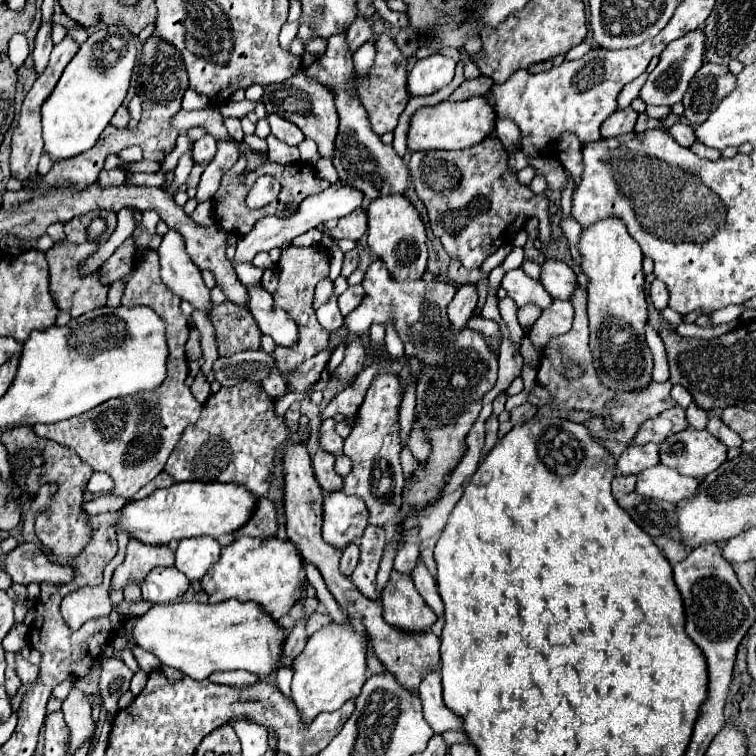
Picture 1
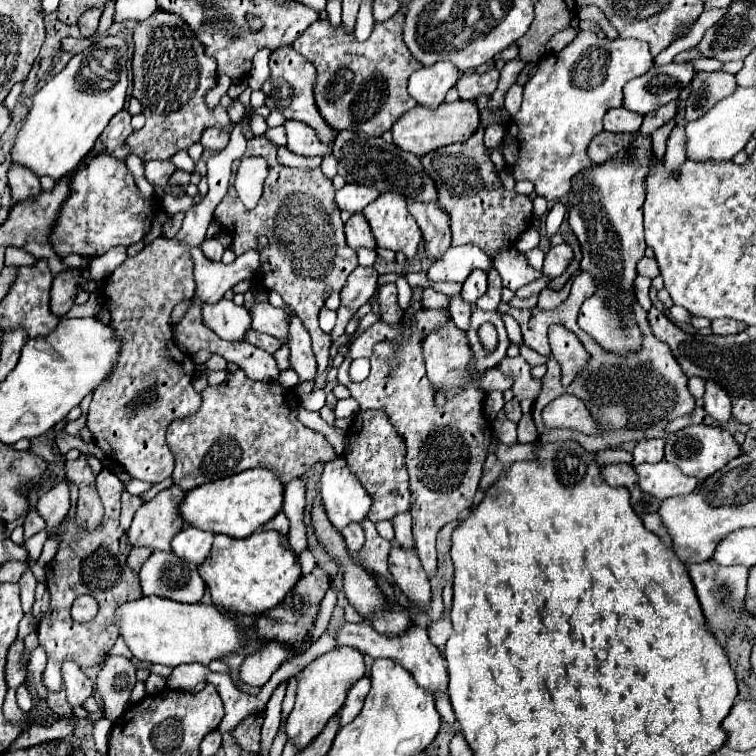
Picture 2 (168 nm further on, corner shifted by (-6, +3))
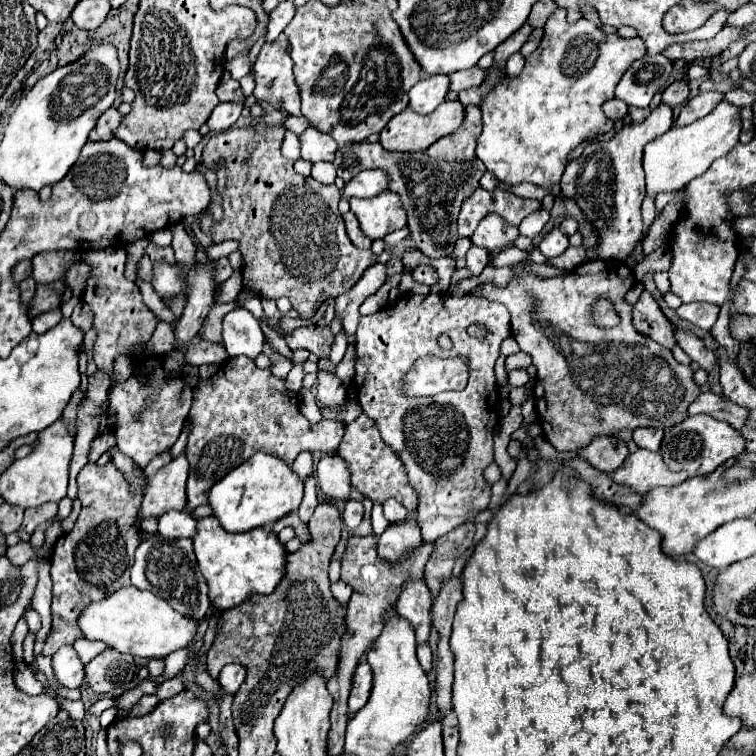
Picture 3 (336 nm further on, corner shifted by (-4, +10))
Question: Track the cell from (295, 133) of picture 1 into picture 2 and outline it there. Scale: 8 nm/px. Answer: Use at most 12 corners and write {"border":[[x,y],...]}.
{"border":[[286,121],[288,149],[302,157],[332,155],[314,129]]}

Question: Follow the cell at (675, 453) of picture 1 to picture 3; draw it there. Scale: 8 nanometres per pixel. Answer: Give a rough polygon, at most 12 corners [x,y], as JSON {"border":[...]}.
{"border":[[706,414],[666,430],[664,462],[704,476],[744,450],[738,430]]}

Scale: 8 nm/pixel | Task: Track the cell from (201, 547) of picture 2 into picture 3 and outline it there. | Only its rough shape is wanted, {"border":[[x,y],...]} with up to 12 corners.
{"border":[[166,512],[158,520],[164,538],[194,538],[188,512]]}

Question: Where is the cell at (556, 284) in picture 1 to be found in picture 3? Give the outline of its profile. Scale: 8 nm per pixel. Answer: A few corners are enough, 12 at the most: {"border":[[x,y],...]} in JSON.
{"border":[[560,230],[544,236],[538,248],[546,258],[556,258],[568,248]]}

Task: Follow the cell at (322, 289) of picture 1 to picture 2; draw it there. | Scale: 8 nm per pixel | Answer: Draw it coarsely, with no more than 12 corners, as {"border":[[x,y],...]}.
{"border":[[325,306],[319,313],[320,328],[330,334],[335,326],[336,311]]}

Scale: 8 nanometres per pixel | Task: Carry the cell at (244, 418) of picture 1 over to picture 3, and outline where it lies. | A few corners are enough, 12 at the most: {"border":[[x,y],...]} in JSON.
{"border":[[248,356],[198,382],[184,452],[188,512],[260,450],[336,452],[298,394]]}

